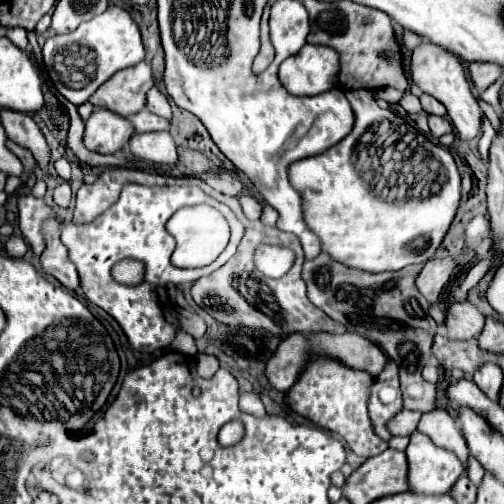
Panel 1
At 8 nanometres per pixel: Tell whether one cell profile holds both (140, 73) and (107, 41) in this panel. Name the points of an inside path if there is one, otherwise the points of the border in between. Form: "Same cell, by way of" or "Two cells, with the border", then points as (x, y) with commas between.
Two cells, with the border (89, 101), (90, 97), (104, 83), (107, 83), (107, 80), (111, 79), (111, 76), (119, 73), (119, 70), (135, 66), (135, 64), (145, 59)

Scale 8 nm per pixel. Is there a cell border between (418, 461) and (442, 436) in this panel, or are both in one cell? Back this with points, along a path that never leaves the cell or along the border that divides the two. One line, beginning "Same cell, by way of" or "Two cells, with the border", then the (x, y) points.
Two cells, with the border (417, 431), (429, 436), (435, 446), (454, 452), (463, 463), (463, 466), (466, 467)

